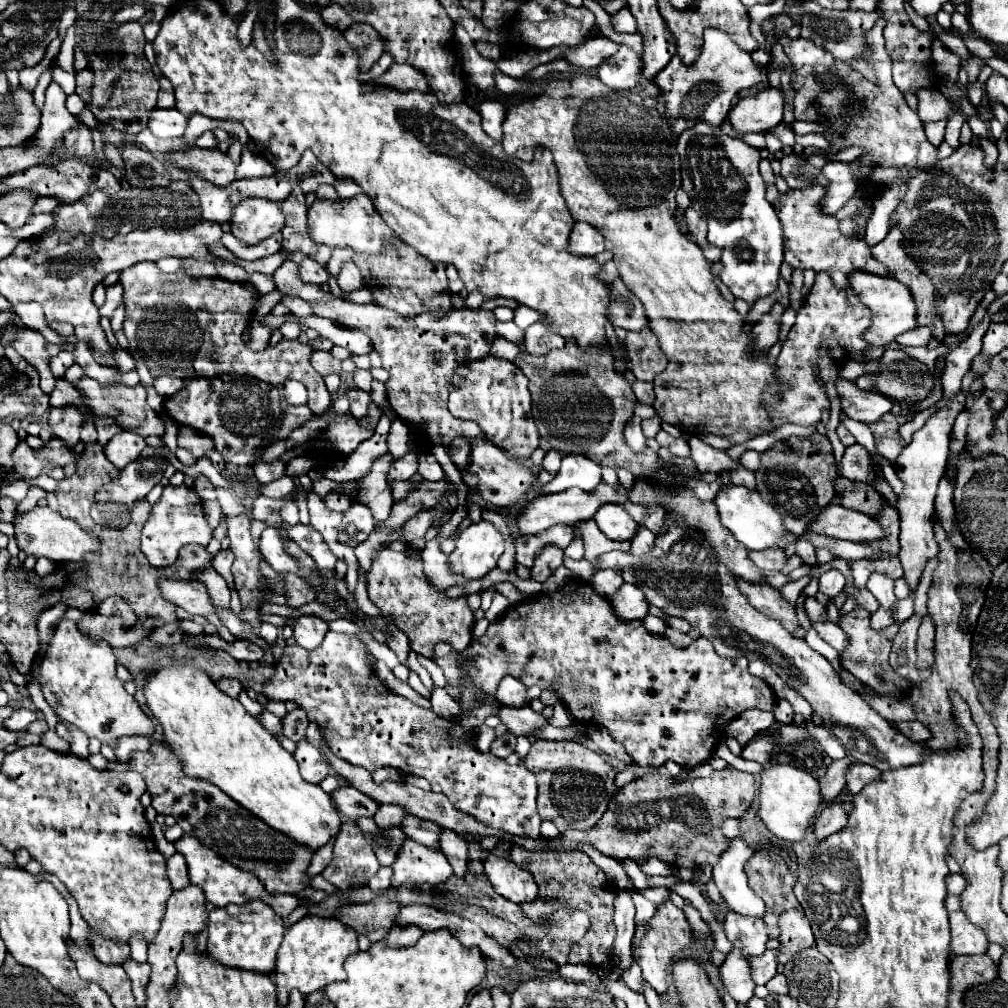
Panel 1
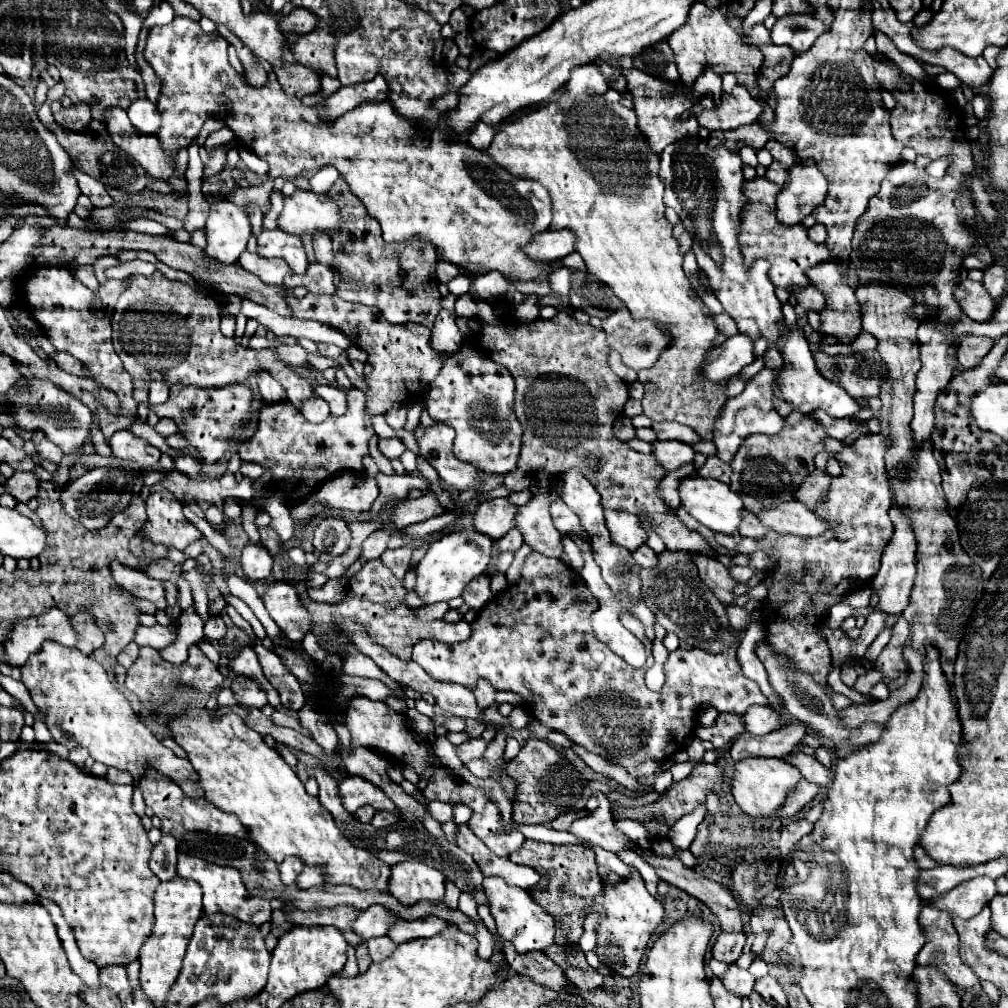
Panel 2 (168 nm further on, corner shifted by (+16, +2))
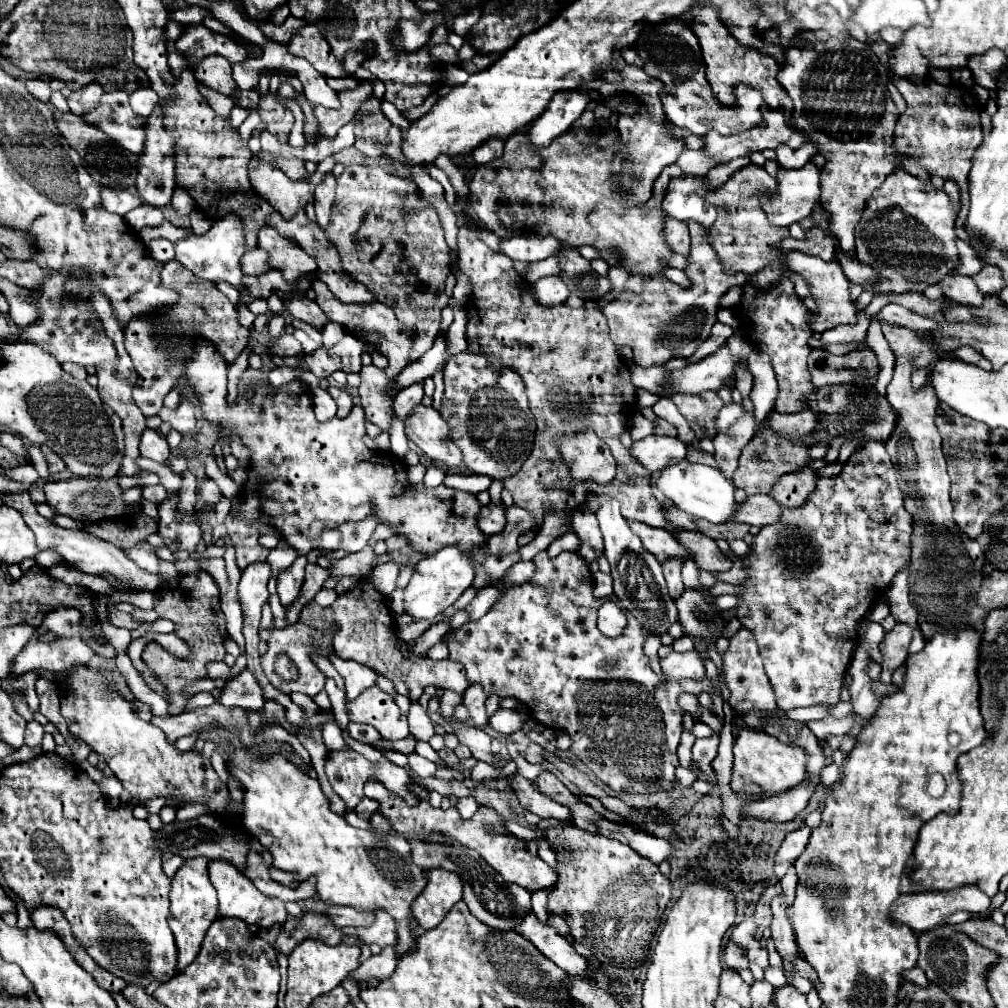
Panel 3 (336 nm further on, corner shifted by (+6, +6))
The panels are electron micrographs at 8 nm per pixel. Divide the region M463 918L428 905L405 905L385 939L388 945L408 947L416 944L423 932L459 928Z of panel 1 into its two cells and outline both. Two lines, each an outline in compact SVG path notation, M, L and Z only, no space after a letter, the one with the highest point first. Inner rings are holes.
M412 904L400 908L395 924L402 927L416 925L425 932L459 928L462 922L463 918L454 913L428 905Z
M394 924L393 927L390 928L390 932L385 939L385 942L391 946L408 947L416 944L422 934L423 931L416 925L410 924L402 927Z

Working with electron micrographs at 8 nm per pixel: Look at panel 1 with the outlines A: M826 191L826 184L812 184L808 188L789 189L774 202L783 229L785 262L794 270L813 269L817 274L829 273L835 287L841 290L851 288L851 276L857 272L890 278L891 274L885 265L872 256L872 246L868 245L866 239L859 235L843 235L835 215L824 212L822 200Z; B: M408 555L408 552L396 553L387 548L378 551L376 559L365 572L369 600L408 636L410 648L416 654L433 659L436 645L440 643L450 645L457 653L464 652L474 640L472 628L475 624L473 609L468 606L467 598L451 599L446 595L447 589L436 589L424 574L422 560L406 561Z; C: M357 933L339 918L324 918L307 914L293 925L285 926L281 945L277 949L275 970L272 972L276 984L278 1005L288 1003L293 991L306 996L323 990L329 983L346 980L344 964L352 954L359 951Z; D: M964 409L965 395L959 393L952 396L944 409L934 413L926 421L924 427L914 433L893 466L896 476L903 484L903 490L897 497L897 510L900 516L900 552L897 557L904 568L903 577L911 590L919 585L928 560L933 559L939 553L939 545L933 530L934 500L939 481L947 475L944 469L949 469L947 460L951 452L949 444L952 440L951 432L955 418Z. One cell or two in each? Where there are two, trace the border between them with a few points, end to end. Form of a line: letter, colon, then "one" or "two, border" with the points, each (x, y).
A: one
B: one
C: one
D: one

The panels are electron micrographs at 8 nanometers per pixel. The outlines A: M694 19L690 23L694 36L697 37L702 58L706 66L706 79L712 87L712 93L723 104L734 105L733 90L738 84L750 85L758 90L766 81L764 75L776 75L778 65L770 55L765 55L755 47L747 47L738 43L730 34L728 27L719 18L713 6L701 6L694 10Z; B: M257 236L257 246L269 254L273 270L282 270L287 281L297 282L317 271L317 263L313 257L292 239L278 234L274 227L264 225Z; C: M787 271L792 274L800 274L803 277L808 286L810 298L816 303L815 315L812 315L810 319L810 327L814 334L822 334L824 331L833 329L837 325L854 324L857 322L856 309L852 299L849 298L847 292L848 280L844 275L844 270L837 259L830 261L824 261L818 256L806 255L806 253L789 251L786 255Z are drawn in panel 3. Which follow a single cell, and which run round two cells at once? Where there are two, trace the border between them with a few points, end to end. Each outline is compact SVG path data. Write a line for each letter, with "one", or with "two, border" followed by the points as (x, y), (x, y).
A: one
B: one
C: one

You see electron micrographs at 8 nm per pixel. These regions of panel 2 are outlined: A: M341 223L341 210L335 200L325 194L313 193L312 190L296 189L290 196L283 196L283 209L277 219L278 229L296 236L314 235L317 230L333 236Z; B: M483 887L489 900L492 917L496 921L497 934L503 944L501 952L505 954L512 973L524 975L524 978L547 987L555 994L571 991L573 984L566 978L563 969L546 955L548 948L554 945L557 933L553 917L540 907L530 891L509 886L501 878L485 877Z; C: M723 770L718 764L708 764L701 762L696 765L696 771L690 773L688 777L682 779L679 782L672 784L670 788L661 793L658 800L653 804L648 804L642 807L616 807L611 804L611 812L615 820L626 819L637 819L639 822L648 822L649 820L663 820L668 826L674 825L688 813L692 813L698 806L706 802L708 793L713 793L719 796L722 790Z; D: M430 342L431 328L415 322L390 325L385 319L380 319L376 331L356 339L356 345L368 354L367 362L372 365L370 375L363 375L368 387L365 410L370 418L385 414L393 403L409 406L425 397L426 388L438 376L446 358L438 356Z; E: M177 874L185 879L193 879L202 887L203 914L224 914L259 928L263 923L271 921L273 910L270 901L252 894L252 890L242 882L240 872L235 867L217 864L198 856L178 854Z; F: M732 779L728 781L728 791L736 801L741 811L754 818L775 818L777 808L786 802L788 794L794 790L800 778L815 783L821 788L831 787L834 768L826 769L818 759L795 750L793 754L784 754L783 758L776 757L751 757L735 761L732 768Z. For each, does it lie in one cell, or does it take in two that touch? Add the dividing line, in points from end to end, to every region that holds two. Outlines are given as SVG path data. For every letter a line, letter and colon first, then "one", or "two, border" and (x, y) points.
A: one
B: two, border (500, 939), (503, 938), (521, 953), (538, 950), (545, 954)
C: one
D: one
E: one
F: two, border (782, 758), (793, 764), (802, 777)

